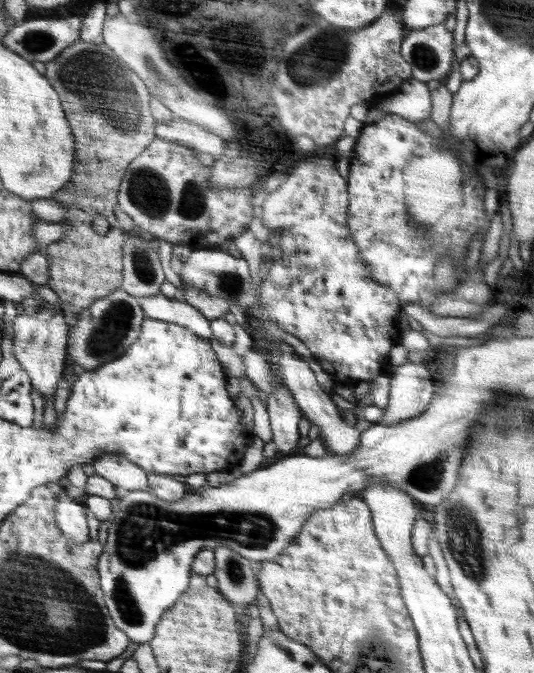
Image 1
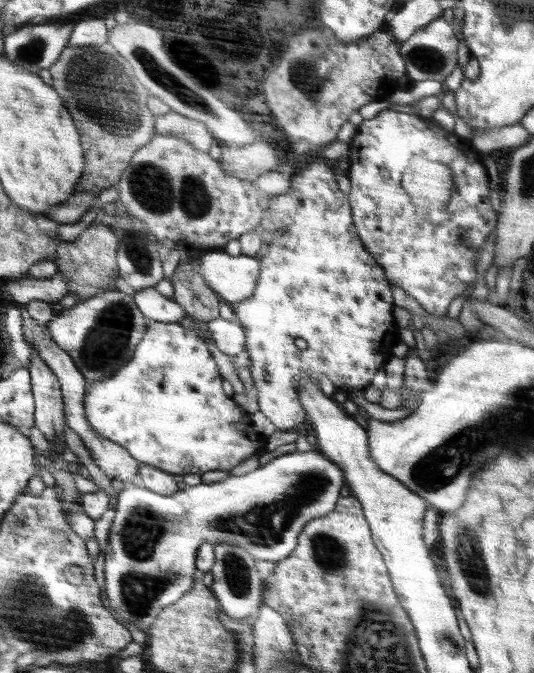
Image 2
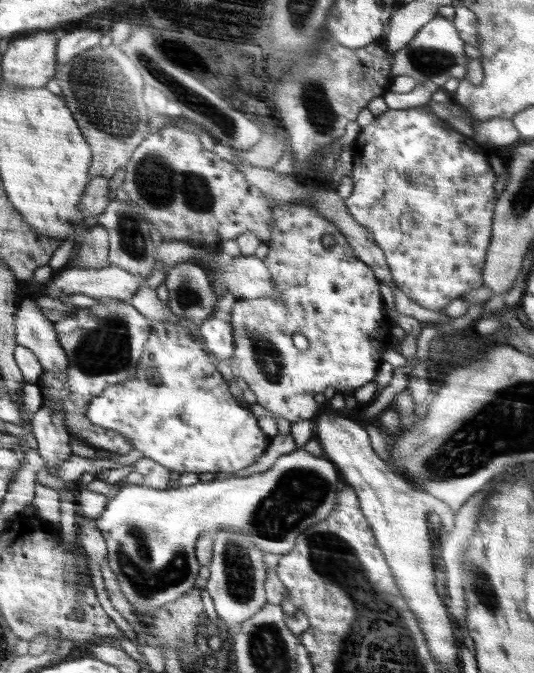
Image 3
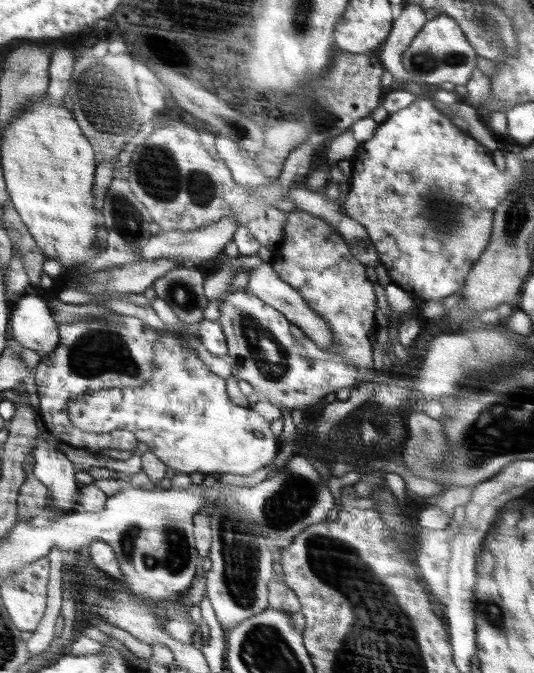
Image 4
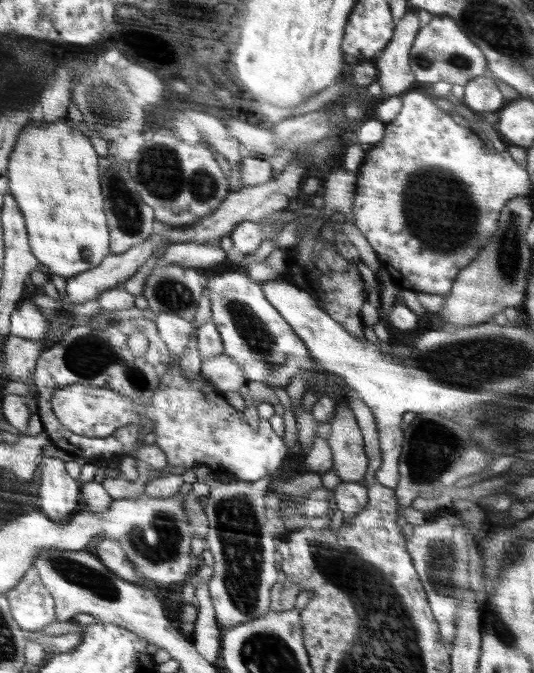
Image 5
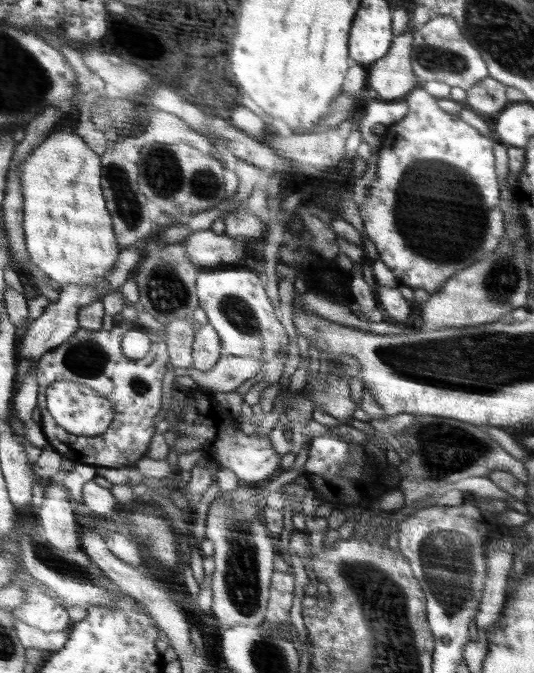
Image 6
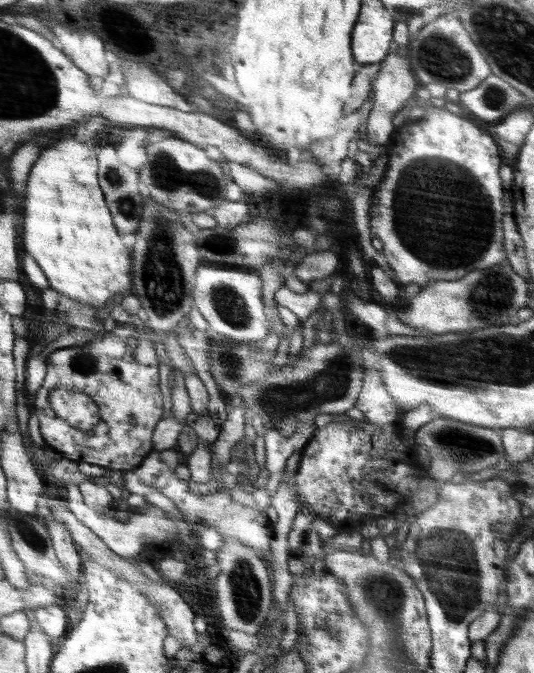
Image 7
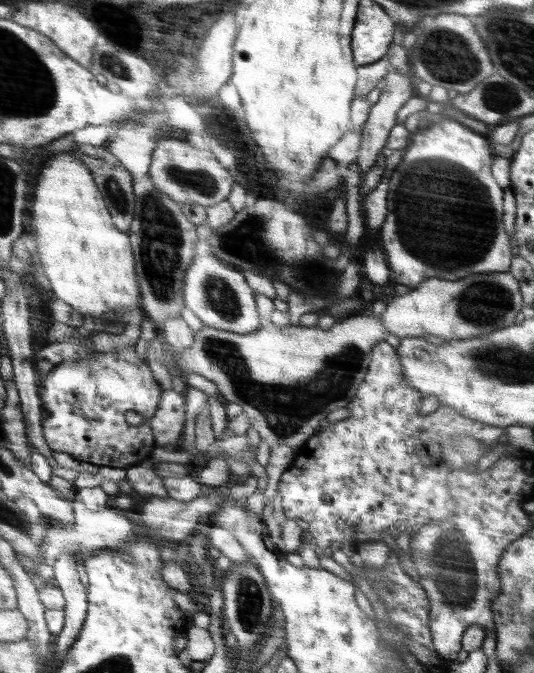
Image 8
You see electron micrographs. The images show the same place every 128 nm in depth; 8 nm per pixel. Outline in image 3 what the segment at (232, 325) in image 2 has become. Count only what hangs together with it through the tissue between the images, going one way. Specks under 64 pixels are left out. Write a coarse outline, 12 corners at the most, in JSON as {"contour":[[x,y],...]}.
{"contour":[[211,316],[198,326],[204,347],[218,360],[234,355],[229,322]]}

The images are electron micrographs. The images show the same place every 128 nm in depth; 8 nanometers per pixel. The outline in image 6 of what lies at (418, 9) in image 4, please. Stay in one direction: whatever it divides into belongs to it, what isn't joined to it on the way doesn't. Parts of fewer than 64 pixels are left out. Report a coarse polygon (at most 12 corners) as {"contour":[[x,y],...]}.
{"contour":[[411,25],[367,67],[366,85],[383,101],[418,86]]}

